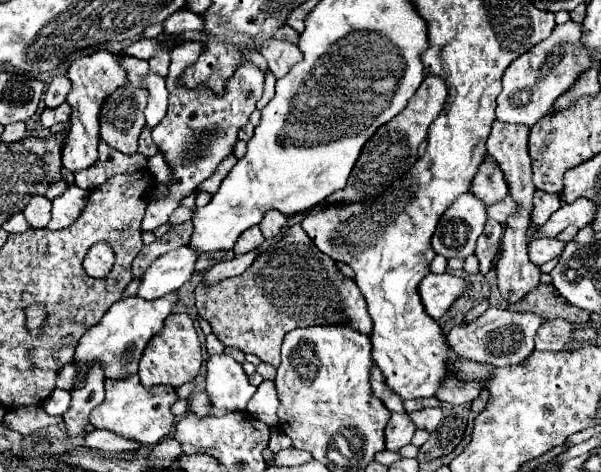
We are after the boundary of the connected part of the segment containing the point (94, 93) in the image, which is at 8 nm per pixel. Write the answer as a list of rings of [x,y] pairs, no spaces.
[[[101,50],[99,54],[93,56],[85,56],[85,58],[77,58],[69,64],[67,70],[69,80],[73,82],[73,88],[67,96],[67,102],[73,108],[71,114],[71,128],[69,128],[69,136],[67,142],[63,146],[63,166],[71,172],[77,170],[85,170],[91,168],[97,162],[97,144],[99,144],[99,108],[103,104],[103,100],[121,84],[125,84],[125,72],[117,60],[117,56],[113,56],[107,50]]]

